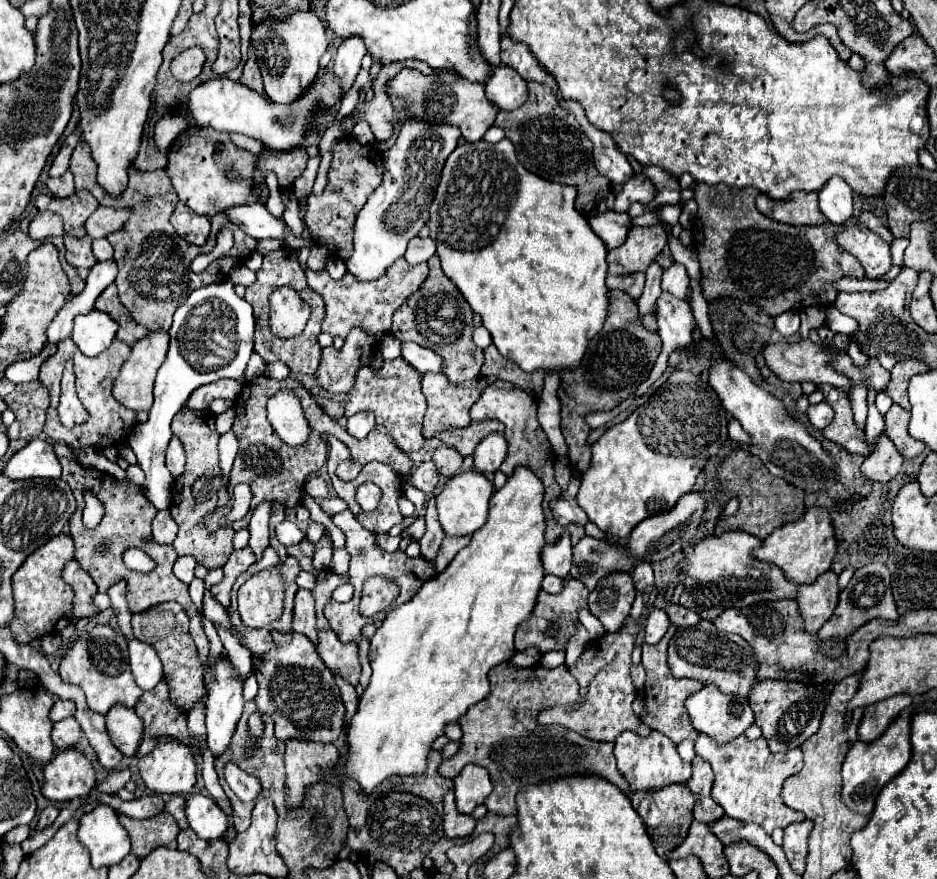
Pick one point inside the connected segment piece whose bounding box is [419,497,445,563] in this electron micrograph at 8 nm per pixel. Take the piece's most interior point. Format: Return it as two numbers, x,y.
431,541

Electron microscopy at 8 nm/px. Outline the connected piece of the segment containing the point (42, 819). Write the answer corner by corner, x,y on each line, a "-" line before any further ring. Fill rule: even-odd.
51,803
51,805
47,805
41,813
39,813
39,821
37,821
37,829
45,829
45,827
49,827
53,821
55,821
55,817
59,815
59,809

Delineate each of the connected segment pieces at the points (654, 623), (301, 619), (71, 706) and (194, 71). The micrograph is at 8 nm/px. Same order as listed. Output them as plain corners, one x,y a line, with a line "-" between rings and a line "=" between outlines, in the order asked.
653,609
651,615
647,617
647,627
645,627
645,643
657,643
669,629
669,617
663,609
=
299,589
293,605
293,623
291,629
307,635
317,645
317,629
315,629
315,601
307,589
=
59,699
55,705
53,705
53,709
51,709
51,713
49,713
49,719
51,721
61,721
61,719
65,719
65,717
71,717
75,713
75,703
73,701
63,701
63,699
=
191,47
180,53
171,63
170,69
173,76
181,82
189,82
203,69
205,53
199,47

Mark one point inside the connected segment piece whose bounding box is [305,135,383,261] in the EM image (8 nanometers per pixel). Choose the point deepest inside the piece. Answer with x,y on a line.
356,170

